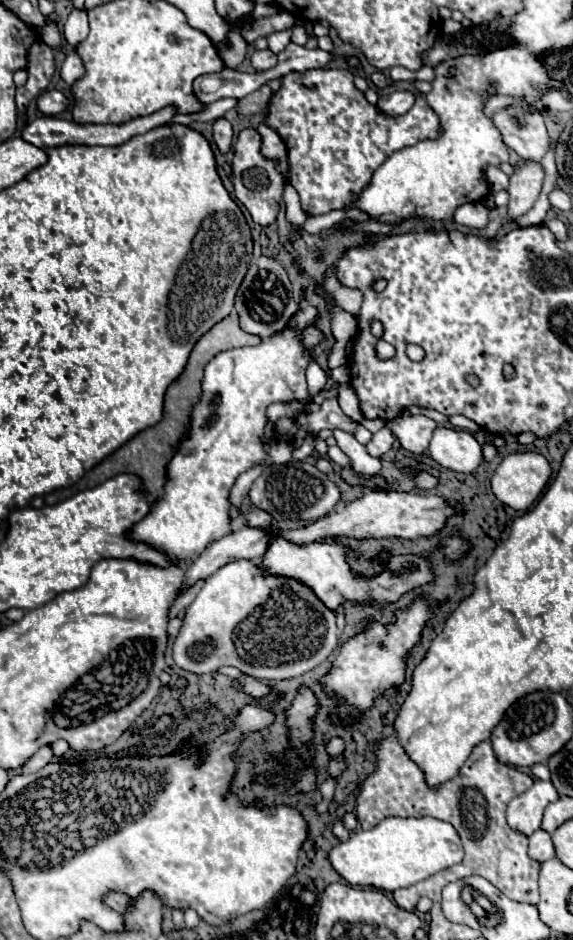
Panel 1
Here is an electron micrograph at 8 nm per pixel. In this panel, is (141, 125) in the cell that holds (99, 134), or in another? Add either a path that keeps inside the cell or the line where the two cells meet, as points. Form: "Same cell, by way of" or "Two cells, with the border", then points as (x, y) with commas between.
Same cell, by way of (120, 132)

